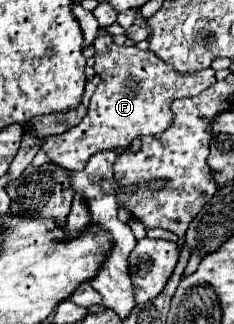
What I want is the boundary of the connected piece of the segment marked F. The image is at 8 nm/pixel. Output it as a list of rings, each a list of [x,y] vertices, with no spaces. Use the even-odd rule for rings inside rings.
[[[111,34],[97,36],[93,46],[95,46],[95,56],[93,56],[95,58],[95,72],[101,76],[101,82],[99,82],[93,98],[91,98],[87,118],[83,118],[81,124],[77,124],[75,128],[71,128],[65,134],[45,138],[45,144],[41,146],[41,150],[45,150],[47,156],[51,158],[51,162],[55,162],[59,166],[65,166],[67,170],[75,170],[75,172],[83,170],[87,160],[97,152],[123,150],[139,136],[161,134],[173,122],[173,112],[171,112],[173,100],[201,94],[205,88],[209,88],[215,82],[215,70],[213,68],[199,70],[194,74],[181,74],[175,71],[172,66],[165,64],[161,58],[157,58],[151,50],[139,50],[135,46],[129,48],[126,45],[115,44]]]

